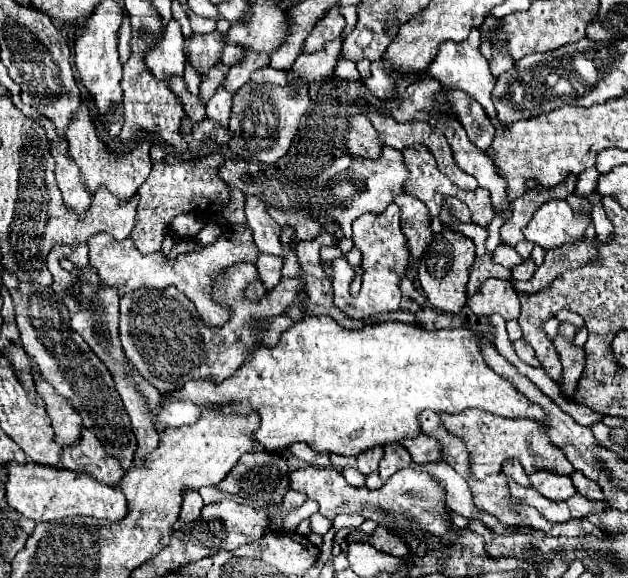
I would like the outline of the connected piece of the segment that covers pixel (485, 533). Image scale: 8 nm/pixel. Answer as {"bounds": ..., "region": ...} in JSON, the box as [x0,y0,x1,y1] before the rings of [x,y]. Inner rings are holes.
{"bounds":[466,521,492,543],"region":[[[470,521],[468,525],[466,525],[466,529],[468,531],[472,531],[472,533],[478,533],[478,535],[482,535],[484,537],[484,543],[490,543],[492,541],[492,537],[490,537],[490,529],[484,525],[484,523],[480,523],[480,521]]]}

